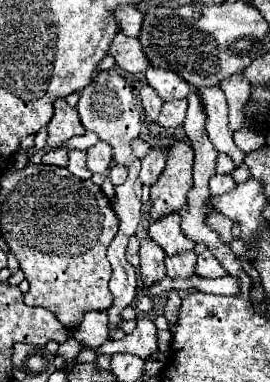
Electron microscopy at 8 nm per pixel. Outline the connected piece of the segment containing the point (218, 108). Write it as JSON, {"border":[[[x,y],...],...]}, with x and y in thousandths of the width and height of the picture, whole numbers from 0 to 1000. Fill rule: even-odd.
{"border":[[[815,223],[763,228],[763,233],[726,233],[748,264],[748,285],[763,296],[763,348],[807,401],[837,401],[859,411],[867,432],[889,437],[904,427],[911,401],[889,395],[867,380],[859,343],[844,338],[844,270],[830,254],[830,238]]]}

